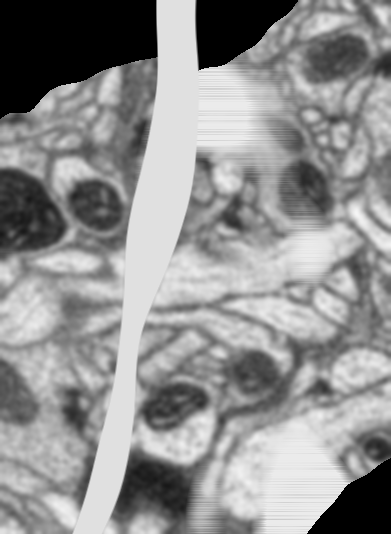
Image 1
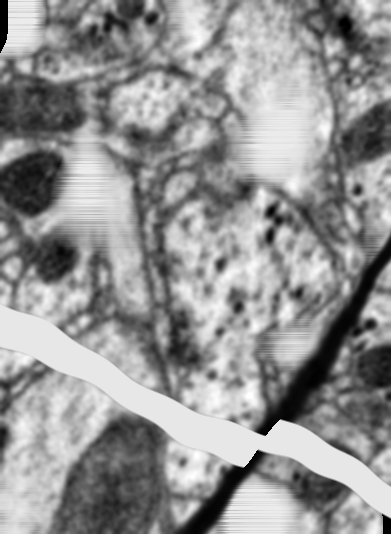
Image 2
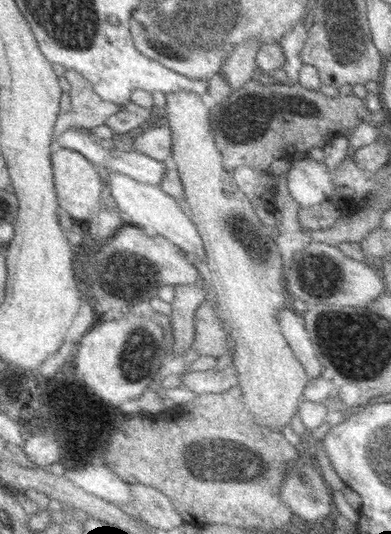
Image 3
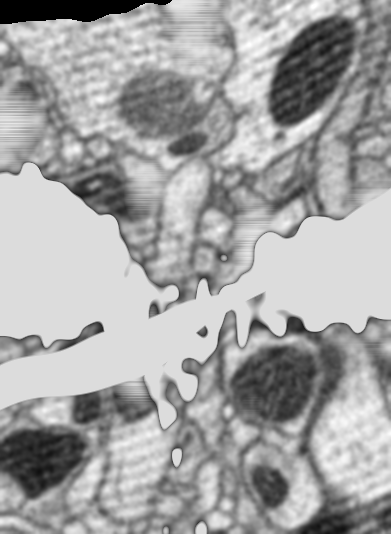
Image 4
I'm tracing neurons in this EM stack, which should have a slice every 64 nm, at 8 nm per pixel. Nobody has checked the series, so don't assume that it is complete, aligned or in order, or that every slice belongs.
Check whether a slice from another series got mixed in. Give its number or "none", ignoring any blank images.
2

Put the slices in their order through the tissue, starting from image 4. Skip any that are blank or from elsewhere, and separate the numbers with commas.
4, 3, 1

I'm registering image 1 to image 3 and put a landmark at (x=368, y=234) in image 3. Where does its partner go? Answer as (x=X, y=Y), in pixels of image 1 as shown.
(x=110, y=144)

